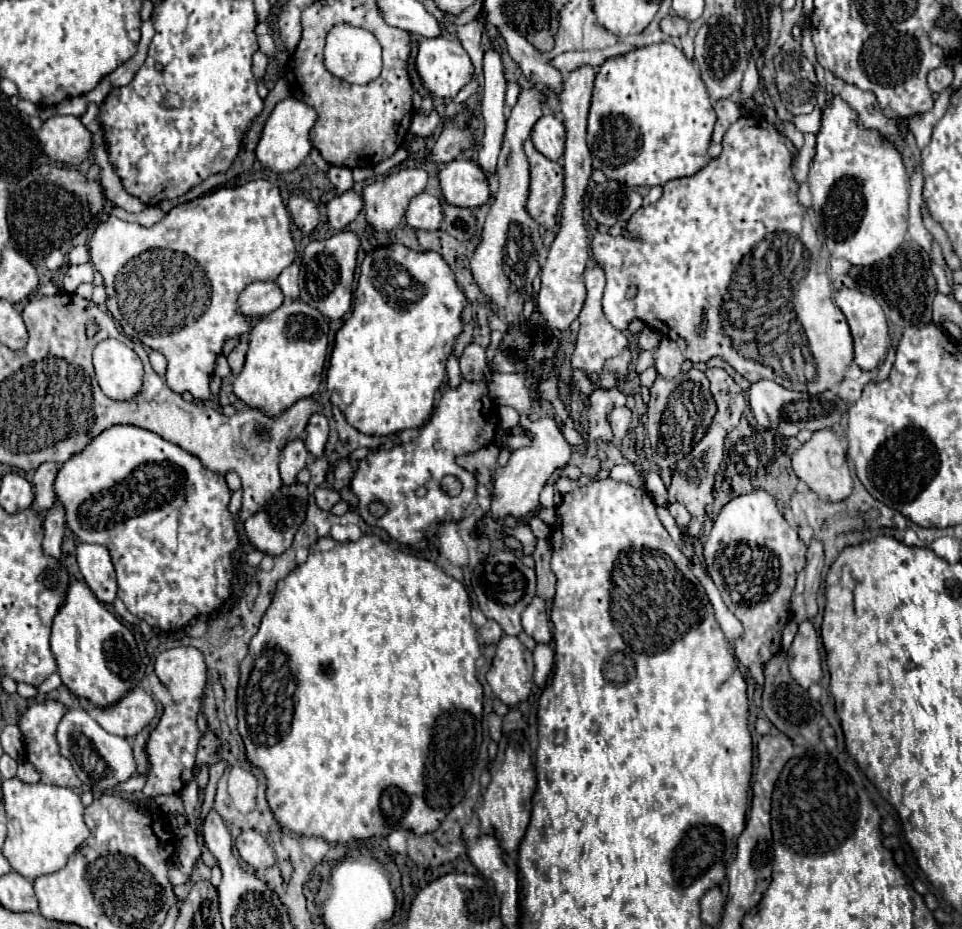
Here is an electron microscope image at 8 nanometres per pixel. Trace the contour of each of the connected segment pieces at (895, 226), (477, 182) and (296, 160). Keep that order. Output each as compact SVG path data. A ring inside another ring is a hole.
M833 97L823 109L821 131L817 133L817 155L811 163L809 185L813 195L813 215L825 229L825 245L833 257L865 267L889 257L907 233L909 181L901 153L891 143L883 143L877 131L859 129L855 111Z
M453 159L439 169L439 187L445 203L453 207L475 209L489 201L487 175L479 171L479 165L469 159Z
M293 97L279 101L265 121L263 133L261 133L259 143L255 147L255 157L259 159L259 163L263 167L267 167L275 173L285 173L285 171L297 169L301 165L301 161L311 151L309 131L311 131L313 125L315 125L315 111L311 107L307 107L305 103L301 103Z

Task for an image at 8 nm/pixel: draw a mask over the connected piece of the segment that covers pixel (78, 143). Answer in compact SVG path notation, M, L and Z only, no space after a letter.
M53 115L43 121L37 137L45 155L53 161L79 165L89 157L91 133L83 127L79 117Z

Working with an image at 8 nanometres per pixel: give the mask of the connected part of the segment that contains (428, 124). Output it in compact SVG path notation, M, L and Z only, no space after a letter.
M433 111L433 113L427 115L427 117L415 113L411 121L413 121L413 123L411 123L411 127L409 127L409 133L415 135L415 137L427 139L427 137L433 135L433 131L435 131L435 127L437 127L437 123L439 123L439 115L437 115L437 111Z

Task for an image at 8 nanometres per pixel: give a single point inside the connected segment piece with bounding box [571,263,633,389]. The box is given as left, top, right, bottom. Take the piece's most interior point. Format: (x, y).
(599, 345)

